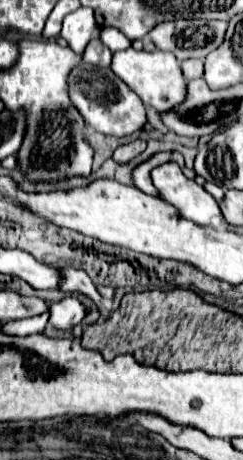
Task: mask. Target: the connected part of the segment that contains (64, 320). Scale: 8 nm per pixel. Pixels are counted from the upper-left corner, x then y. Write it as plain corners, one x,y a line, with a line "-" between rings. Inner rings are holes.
65,297
49,307
49,327
57,331
71,331
85,317
85,307
75,297

